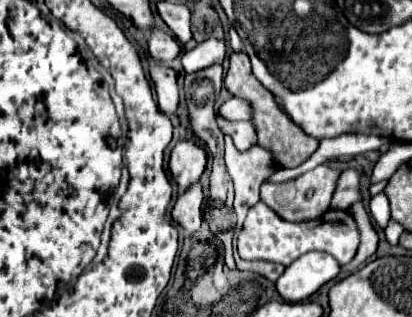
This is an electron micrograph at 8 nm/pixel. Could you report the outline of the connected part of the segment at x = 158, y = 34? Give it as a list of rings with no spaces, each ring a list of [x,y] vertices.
[[[156,26],[148,30],[146,38],[148,38],[148,52],[154,60],[168,62],[180,54],[180,44],[170,34],[166,34]]]

